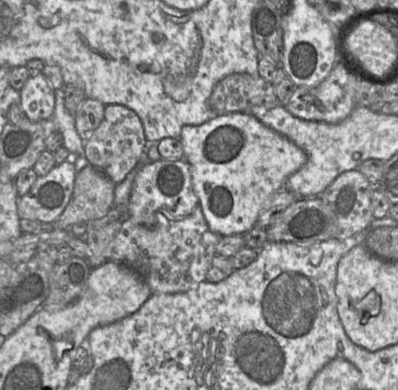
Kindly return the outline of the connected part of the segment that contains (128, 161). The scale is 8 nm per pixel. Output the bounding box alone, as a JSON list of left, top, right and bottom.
[84,104,147,184]

